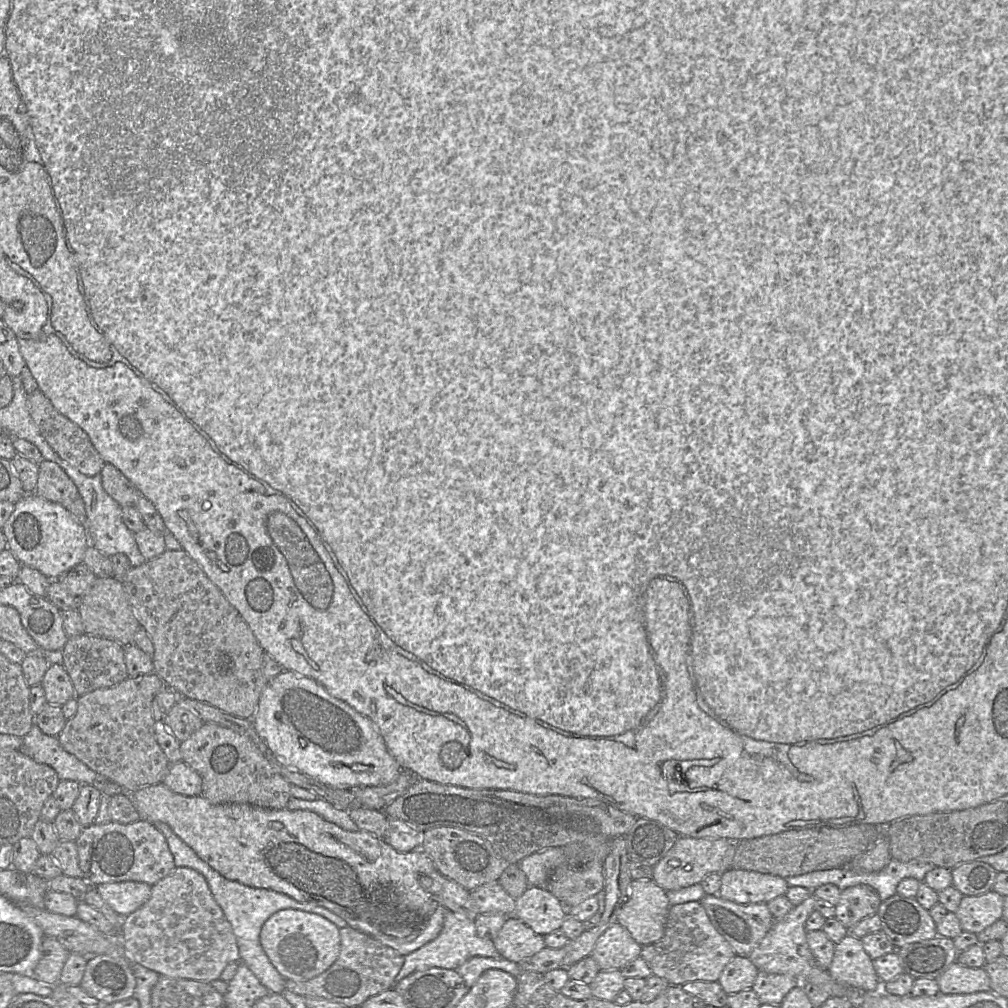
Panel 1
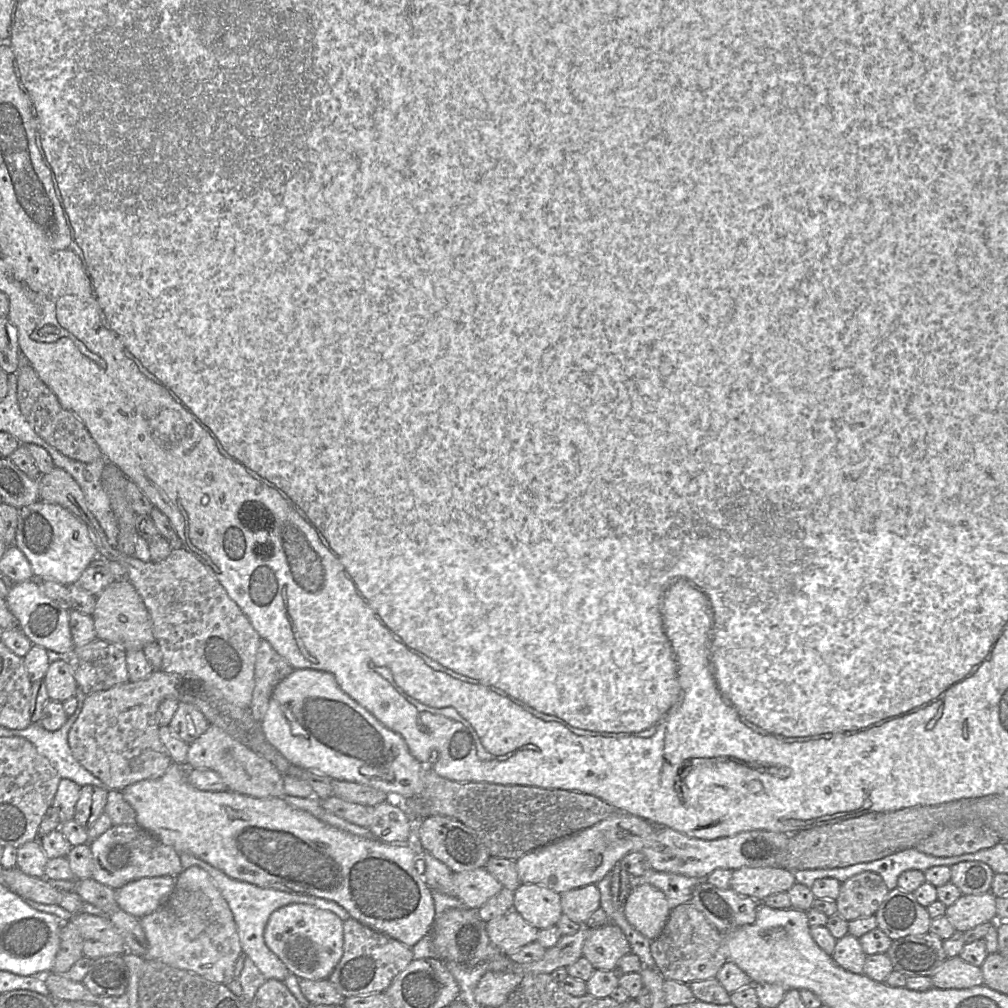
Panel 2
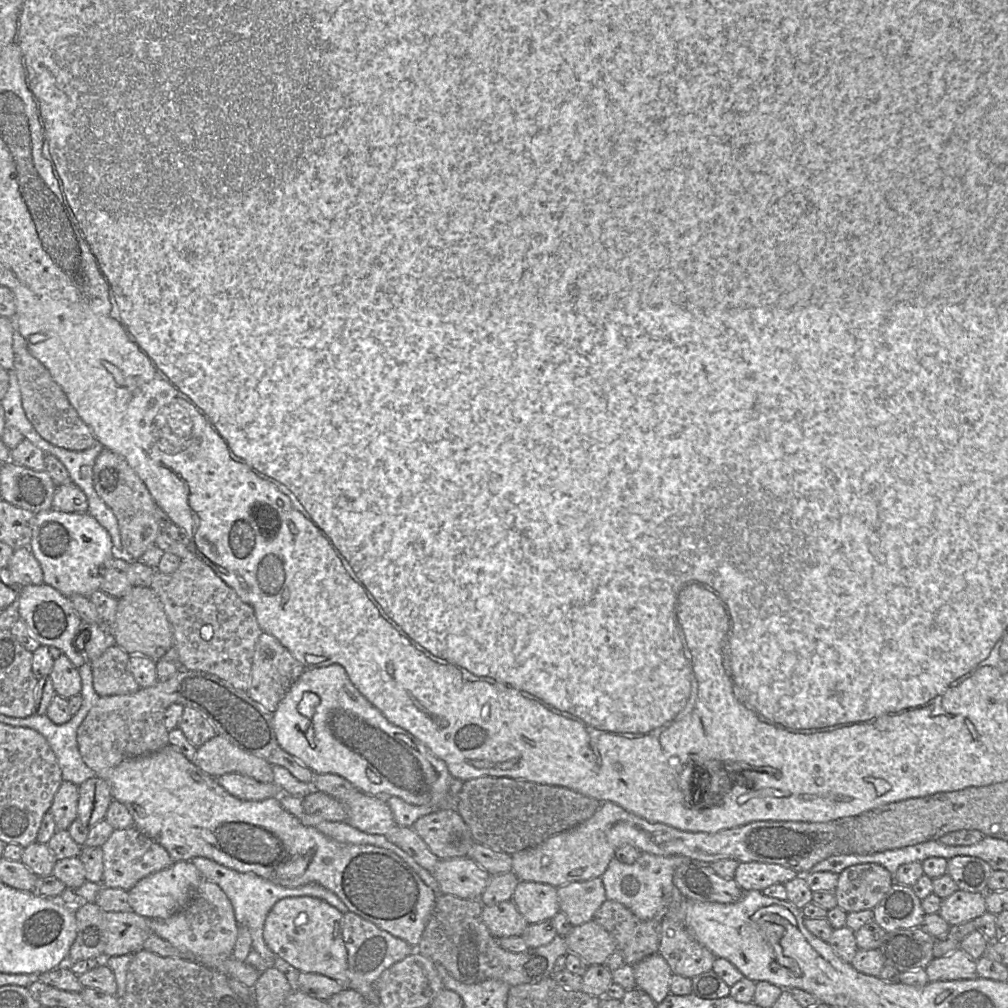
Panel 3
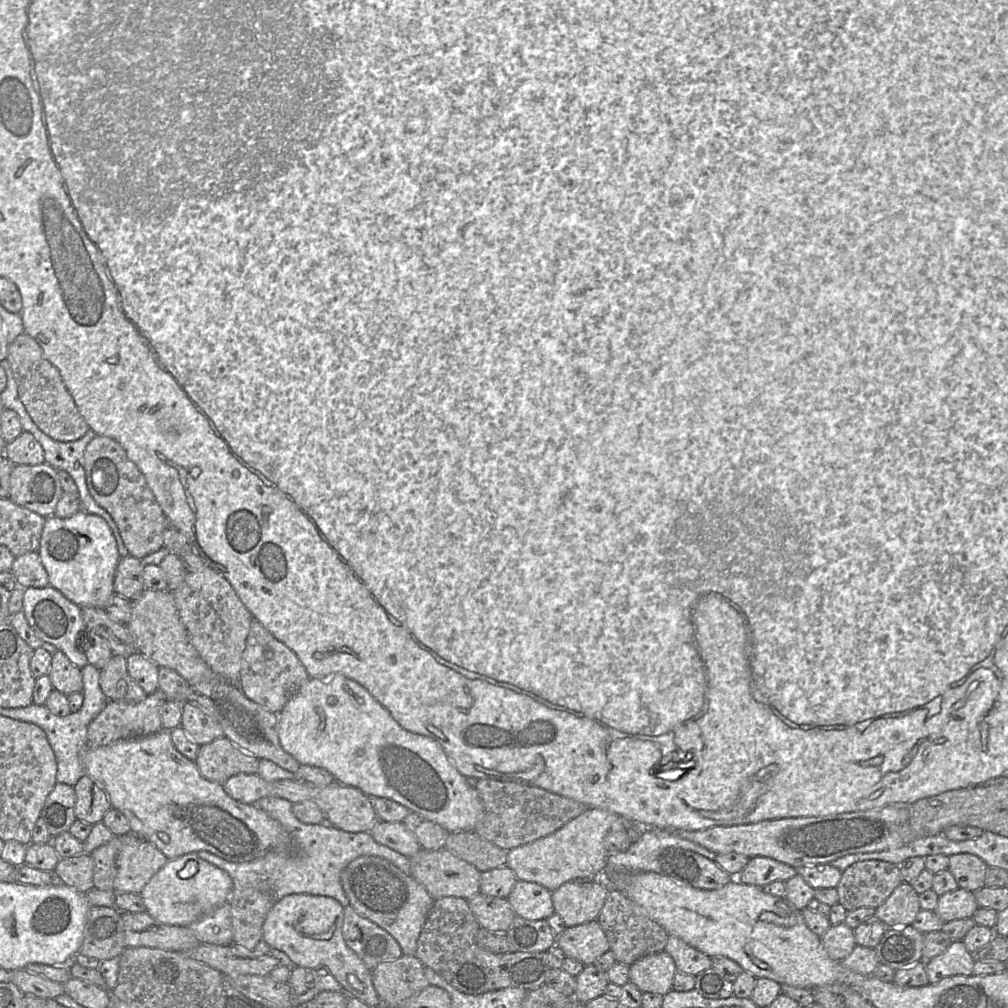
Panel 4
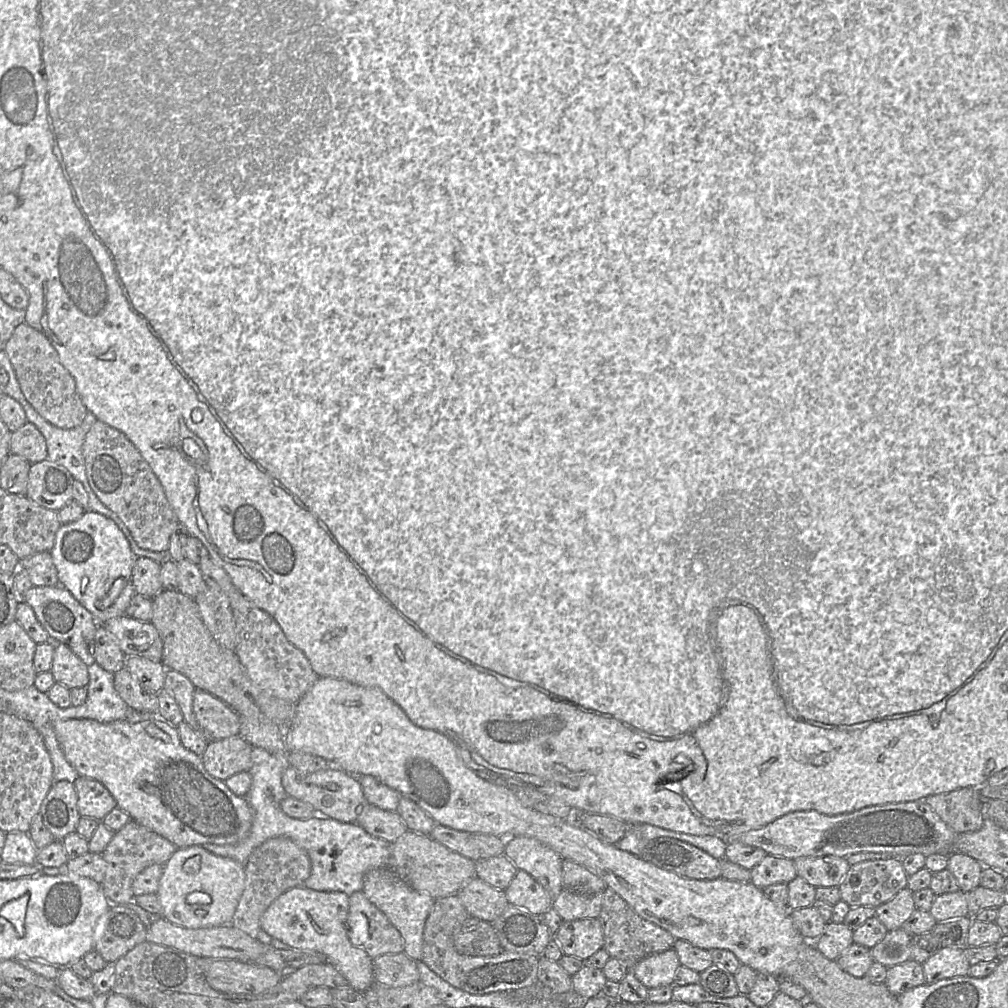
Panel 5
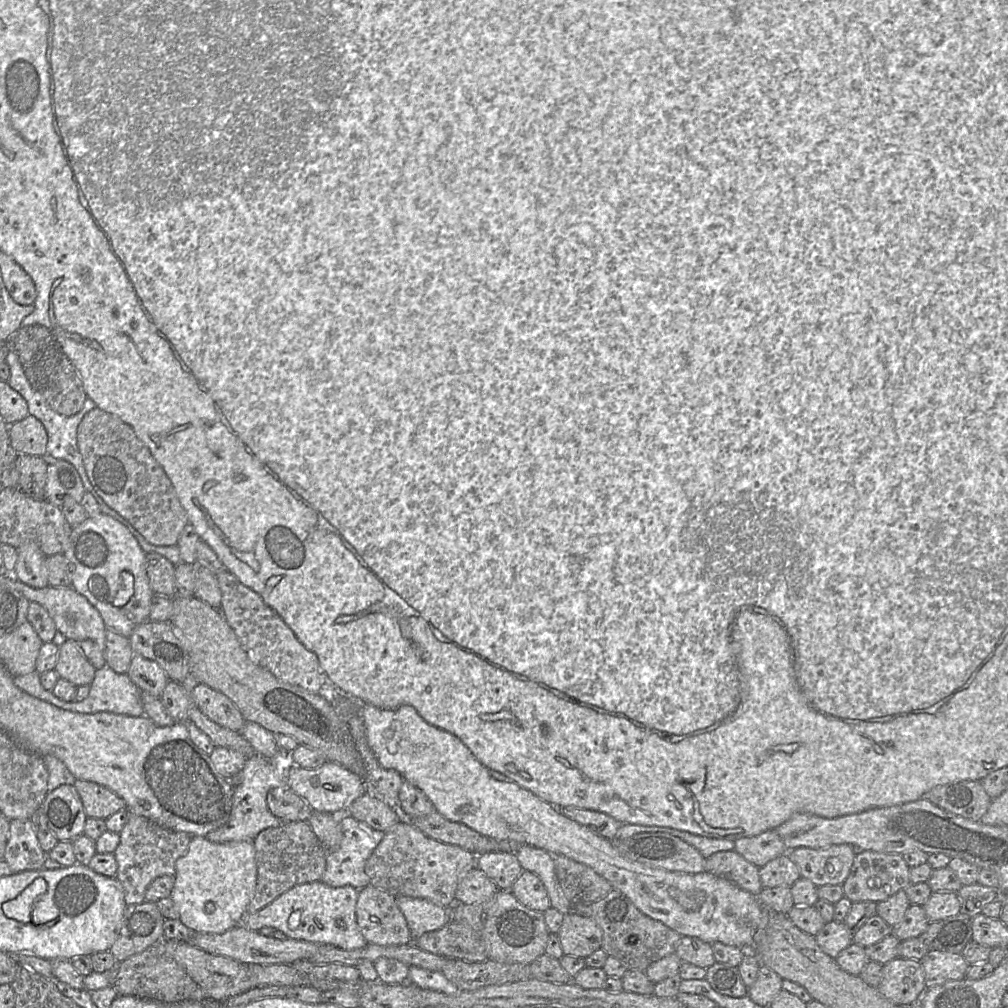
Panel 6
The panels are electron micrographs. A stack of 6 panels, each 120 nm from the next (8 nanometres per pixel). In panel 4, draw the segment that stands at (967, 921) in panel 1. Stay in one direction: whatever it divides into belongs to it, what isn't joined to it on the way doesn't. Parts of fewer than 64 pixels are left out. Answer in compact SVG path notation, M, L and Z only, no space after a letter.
M957 888L938 898L935 913L943 922L972 918L979 908L974 892Z

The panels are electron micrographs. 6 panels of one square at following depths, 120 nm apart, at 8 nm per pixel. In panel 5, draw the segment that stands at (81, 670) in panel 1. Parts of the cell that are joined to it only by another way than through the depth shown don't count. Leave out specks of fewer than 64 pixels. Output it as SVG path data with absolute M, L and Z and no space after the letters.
M124 666L114 673L114 687L131 709L158 714L158 695L144 688L127 667Z

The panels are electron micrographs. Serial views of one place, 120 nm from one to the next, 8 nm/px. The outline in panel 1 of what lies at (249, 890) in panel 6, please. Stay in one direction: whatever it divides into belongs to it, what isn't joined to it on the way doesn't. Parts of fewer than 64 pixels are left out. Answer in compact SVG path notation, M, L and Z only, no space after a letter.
M118 881L99 884L95 889L117 914L127 916L149 899L151 887L143 882Z

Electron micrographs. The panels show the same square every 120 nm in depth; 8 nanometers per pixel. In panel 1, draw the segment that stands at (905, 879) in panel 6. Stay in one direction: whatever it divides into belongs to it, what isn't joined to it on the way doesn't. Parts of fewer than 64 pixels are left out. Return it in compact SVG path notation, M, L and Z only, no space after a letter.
M856 885L840 892L835 906L835 918L850 930L859 921L877 914L881 900L877 892L867 885Z

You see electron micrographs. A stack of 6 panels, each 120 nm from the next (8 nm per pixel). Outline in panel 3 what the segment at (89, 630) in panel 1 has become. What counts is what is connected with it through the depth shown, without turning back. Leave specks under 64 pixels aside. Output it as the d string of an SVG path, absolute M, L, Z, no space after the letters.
M132 586L122 597L117 598L114 621L107 626L112 642L129 655L145 655L155 662L166 660L176 662L178 653L174 646L172 626L163 605L150 586Z

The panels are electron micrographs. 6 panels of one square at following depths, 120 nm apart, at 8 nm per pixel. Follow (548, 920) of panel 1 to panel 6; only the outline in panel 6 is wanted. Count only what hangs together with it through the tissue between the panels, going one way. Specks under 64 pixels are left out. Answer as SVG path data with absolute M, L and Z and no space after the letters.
M523 870L510 891L516 899L527 908L544 912L550 907L547 891L538 876L530 871Z

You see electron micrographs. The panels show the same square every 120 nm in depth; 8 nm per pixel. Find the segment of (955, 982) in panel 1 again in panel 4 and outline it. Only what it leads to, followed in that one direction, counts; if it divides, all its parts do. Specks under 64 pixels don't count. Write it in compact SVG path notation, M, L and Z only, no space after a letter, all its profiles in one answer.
M953 941L945 952L924 963L928 983L936 984L950 976L973 975L975 959L962 941Z

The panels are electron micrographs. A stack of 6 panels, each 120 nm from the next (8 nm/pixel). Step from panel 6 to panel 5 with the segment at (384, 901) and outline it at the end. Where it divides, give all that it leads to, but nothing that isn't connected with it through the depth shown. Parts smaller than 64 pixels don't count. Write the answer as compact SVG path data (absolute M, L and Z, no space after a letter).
M361 890L349 896L349 910L345 927L351 943L363 949L372 960L380 955L397 954L404 951L404 942L400 932Z

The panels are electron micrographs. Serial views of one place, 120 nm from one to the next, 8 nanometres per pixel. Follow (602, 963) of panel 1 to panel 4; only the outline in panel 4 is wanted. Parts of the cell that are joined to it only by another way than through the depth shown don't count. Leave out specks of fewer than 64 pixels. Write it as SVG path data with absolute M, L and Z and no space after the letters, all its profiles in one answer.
M596 919L566 927L557 937L556 945L566 957L576 959L585 966L593 964L610 950L607 937Z

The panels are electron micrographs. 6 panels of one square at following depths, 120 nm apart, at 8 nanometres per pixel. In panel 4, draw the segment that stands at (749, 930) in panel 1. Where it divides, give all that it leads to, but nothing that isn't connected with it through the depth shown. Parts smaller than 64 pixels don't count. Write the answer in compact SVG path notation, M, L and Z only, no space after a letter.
M667 847L659 855L661 874L701 890L717 890L732 879L715 861L680 847Z

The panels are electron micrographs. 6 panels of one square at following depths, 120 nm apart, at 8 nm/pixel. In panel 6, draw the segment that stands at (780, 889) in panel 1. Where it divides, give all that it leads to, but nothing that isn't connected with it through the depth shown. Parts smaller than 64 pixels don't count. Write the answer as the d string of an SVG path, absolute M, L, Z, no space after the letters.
M788 854L781 855L759 868L763 888L791 887L801 876Z

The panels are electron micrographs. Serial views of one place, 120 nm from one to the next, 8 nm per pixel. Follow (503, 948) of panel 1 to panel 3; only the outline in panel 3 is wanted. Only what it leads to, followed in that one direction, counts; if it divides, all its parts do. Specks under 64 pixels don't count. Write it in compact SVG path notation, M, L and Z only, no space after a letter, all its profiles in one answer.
M511 901L482 908L482 919L494 938L521 936L528 922Z

